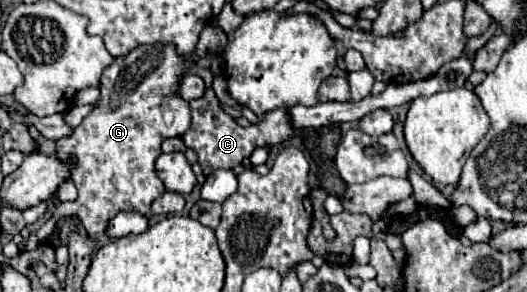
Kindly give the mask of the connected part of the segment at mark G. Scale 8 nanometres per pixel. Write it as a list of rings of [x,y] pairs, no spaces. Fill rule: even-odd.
[[[213,19],[205,25],[205,31],[201,31],[201,39],[191,57],[179,55],[173,43],[141,45],[125,57],[115,57],[101,75],[101,97],[95,109],[69,137],[61,137],[55,143],[57,159],[63,163],[75,159],[71,177],[79,197],[57,207],[55,215],[43,223],[43,227],[33,229],[21,245],[23,251],[37,249],[53,233],[53,225],[65,215],[77,215],[91,237],[103,233],[119,211],[137,211],[145,217],[151,215],[151,203],[165,193],[165,185],[155,173],[155,159],[161,155],[161,143],[167,137],[185,135],[191,127],[189,103],[179,95],[181,77],[199,57],[207,53],[219,55],[225,49],[225,39],[227,33]]]

